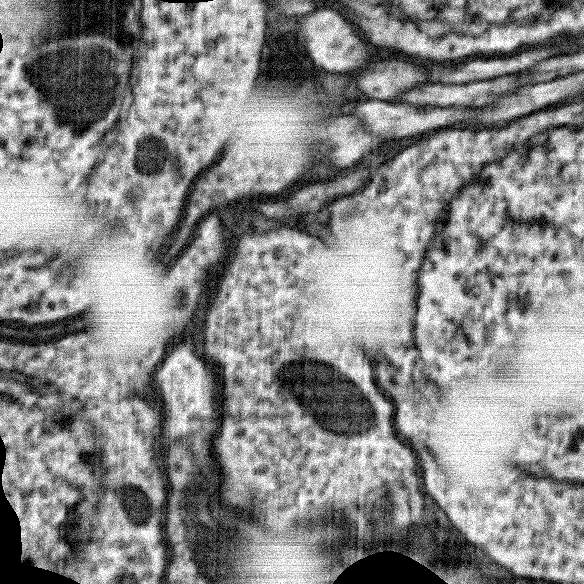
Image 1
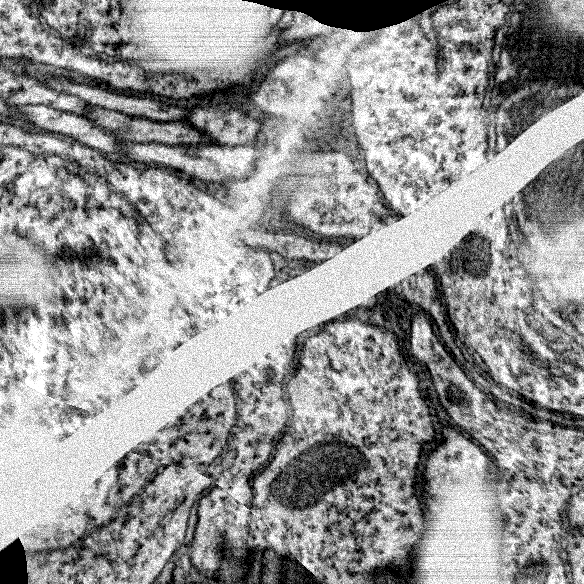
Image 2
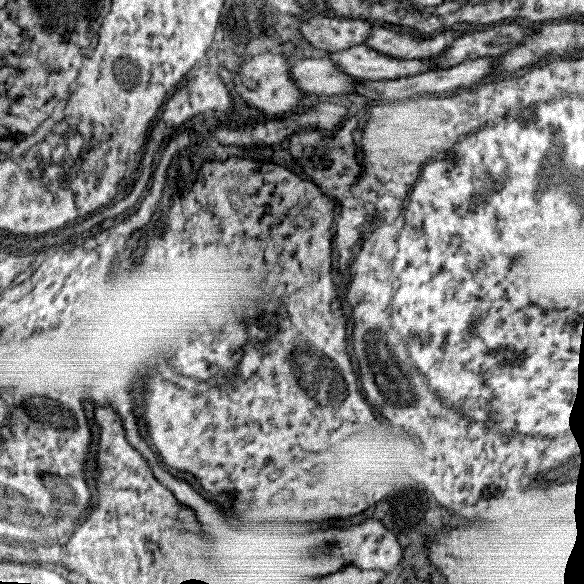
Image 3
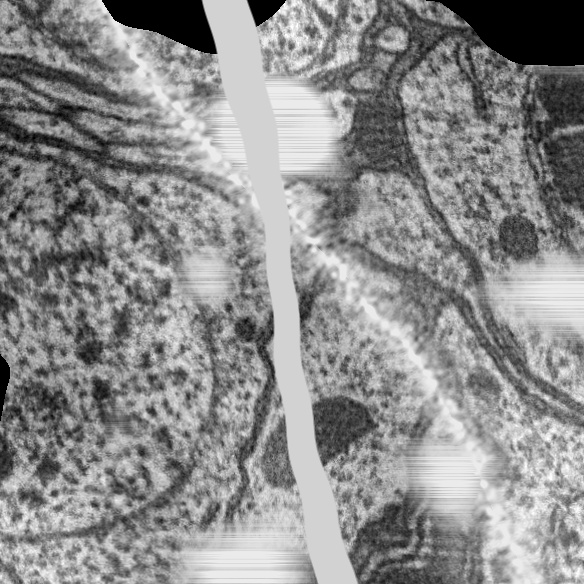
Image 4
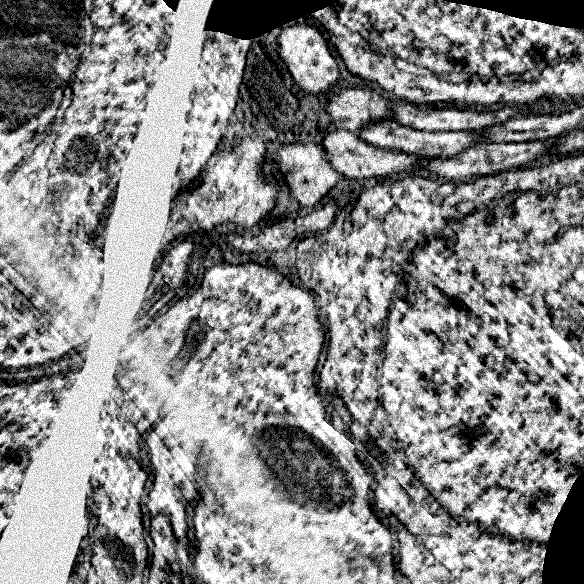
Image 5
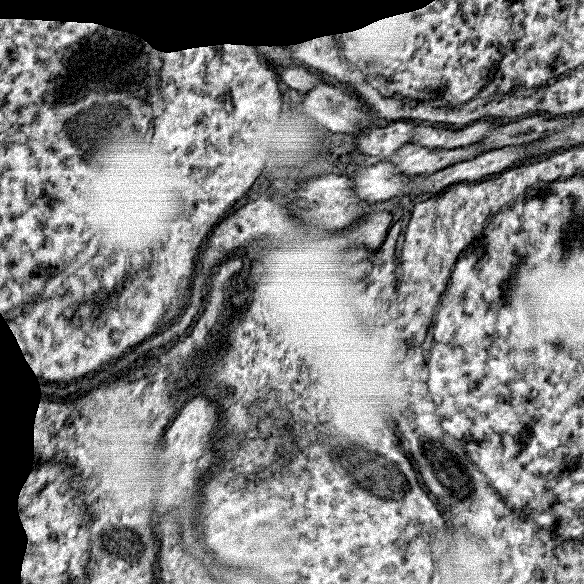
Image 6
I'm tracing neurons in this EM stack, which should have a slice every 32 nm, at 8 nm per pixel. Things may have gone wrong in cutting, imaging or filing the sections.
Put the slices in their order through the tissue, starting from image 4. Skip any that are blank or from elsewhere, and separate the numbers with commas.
4, 2, 1, 5, 6, 3

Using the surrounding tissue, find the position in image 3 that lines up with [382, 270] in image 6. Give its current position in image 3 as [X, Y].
[343, 153]

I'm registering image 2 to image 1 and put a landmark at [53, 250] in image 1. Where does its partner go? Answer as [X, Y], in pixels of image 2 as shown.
[567, 354]

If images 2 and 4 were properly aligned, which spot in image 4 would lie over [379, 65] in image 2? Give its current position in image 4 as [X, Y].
[424, 90]

